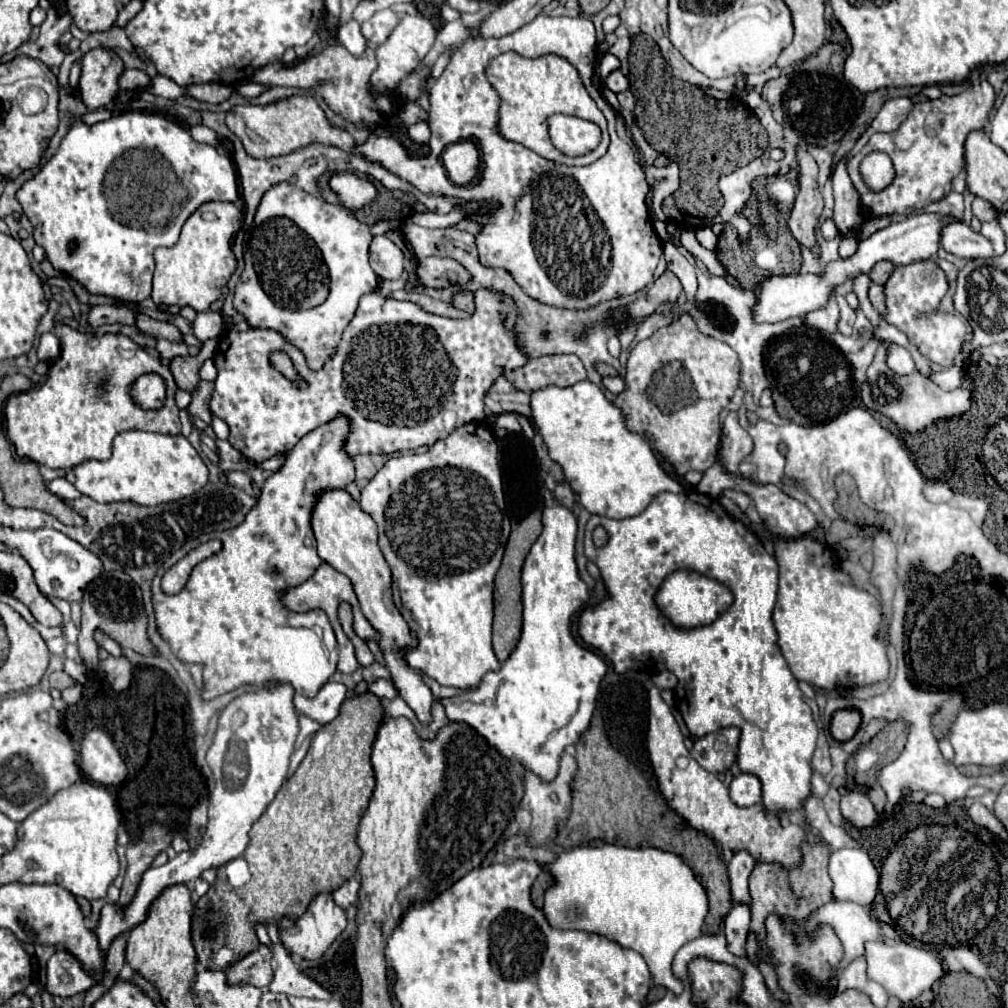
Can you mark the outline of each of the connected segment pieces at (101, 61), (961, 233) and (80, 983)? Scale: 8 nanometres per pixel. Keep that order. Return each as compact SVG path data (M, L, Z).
M91 49L81 61L81 103L87 109L99 109L113 101L119 91L117 79L123 73L123 63L105 49Z
M947 221L941 229L941 247L947 253L953 253L957 257L965 257L965 259L987 259L993 253L991 243L975 233L971 227L967 227L963 221Z
M59 949L51 955L47 963L47 991L59 997L71 997L85 993L95 985L91 973L65 949Z

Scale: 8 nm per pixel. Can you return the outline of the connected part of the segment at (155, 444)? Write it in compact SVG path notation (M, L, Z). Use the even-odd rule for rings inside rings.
M123 431L113 441L113 457L107 461L89 459L67 469L65 479L77 487L79 493L99 501L117 503L131 501L143 507L155 507L161 503L183 499L207 483L209 471L201 461L193 445L183 437L147 433L147 431Z

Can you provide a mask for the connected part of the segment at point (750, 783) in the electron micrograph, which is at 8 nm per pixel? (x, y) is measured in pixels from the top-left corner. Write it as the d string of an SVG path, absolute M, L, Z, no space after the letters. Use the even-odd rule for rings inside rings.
M739 773L729 785L729 793L731 793L731 799L741 807L761 803L761 799L763 799L761 797L761 781L753 773Z

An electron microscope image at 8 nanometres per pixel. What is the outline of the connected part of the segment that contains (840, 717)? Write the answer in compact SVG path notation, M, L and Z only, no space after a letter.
M851 709L851 711L837 711L831 719L831 735L833 739L837 741L849 741L857 729L859 729L859 723L861 723L861 715L859 711Z

